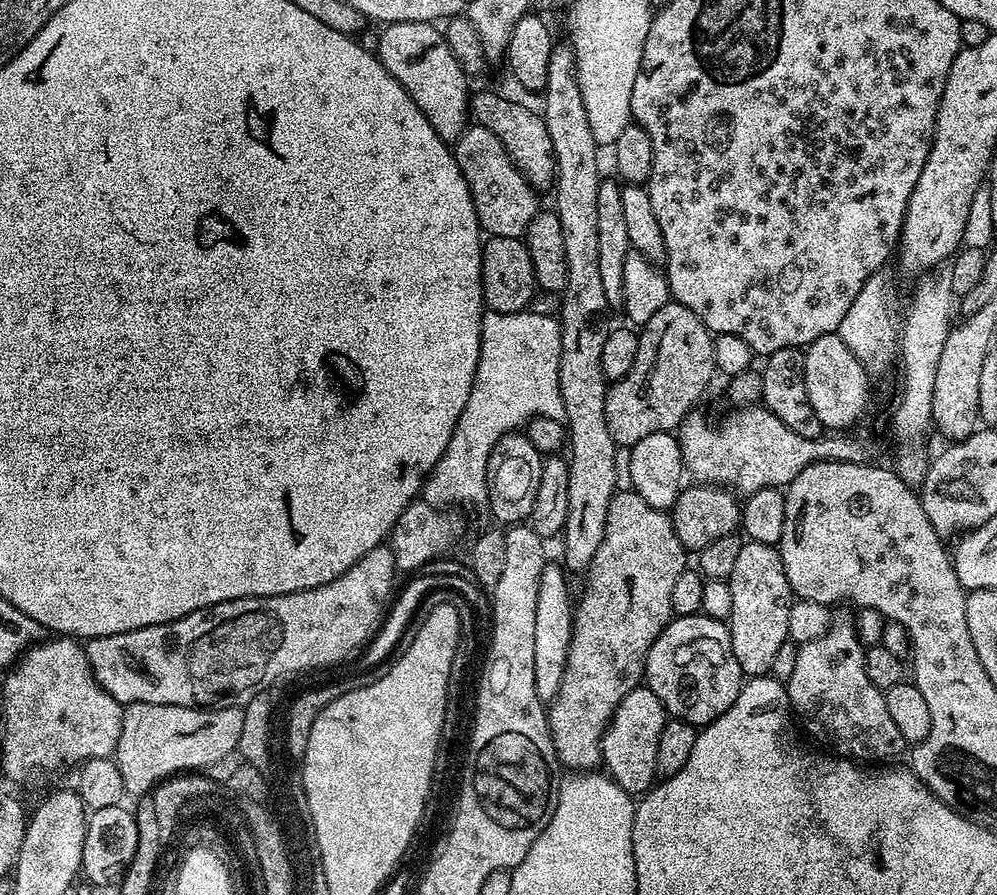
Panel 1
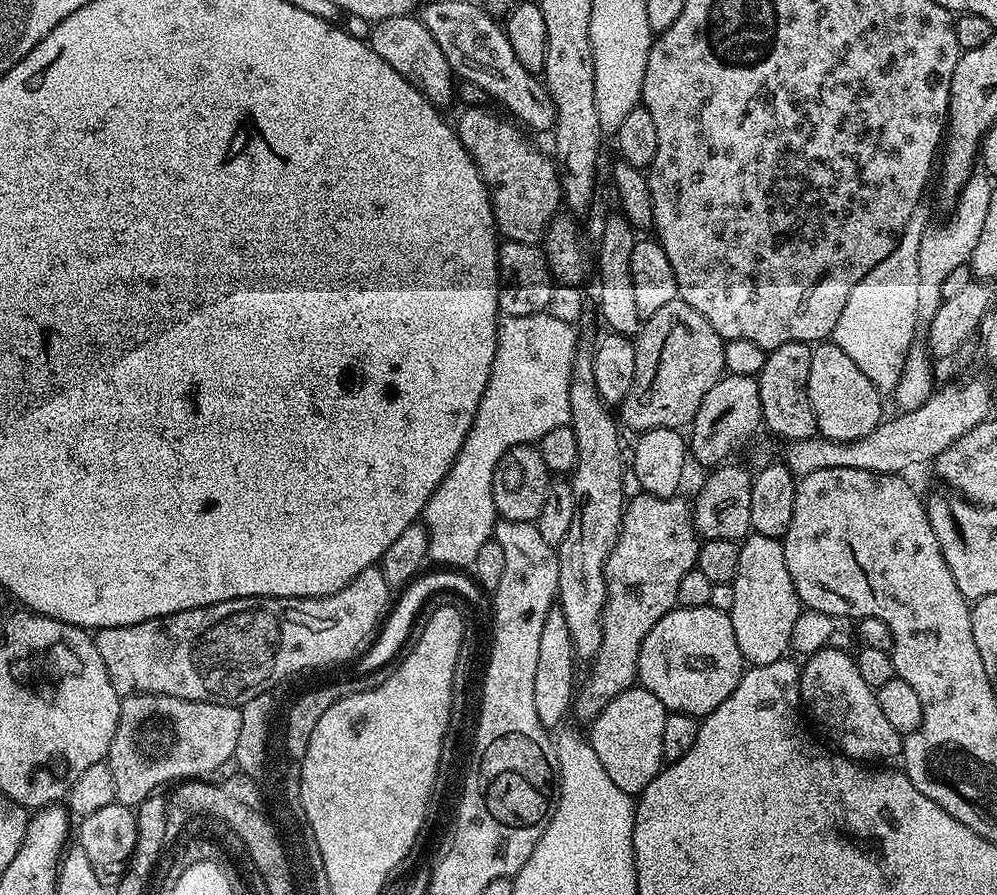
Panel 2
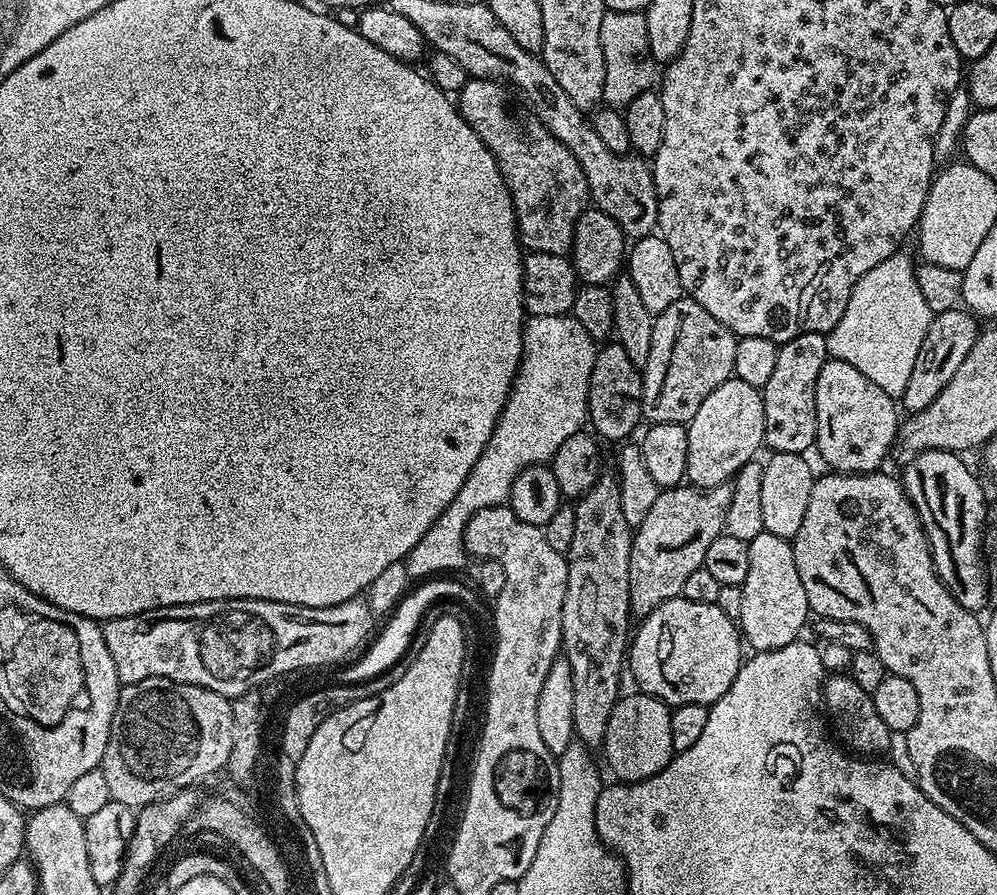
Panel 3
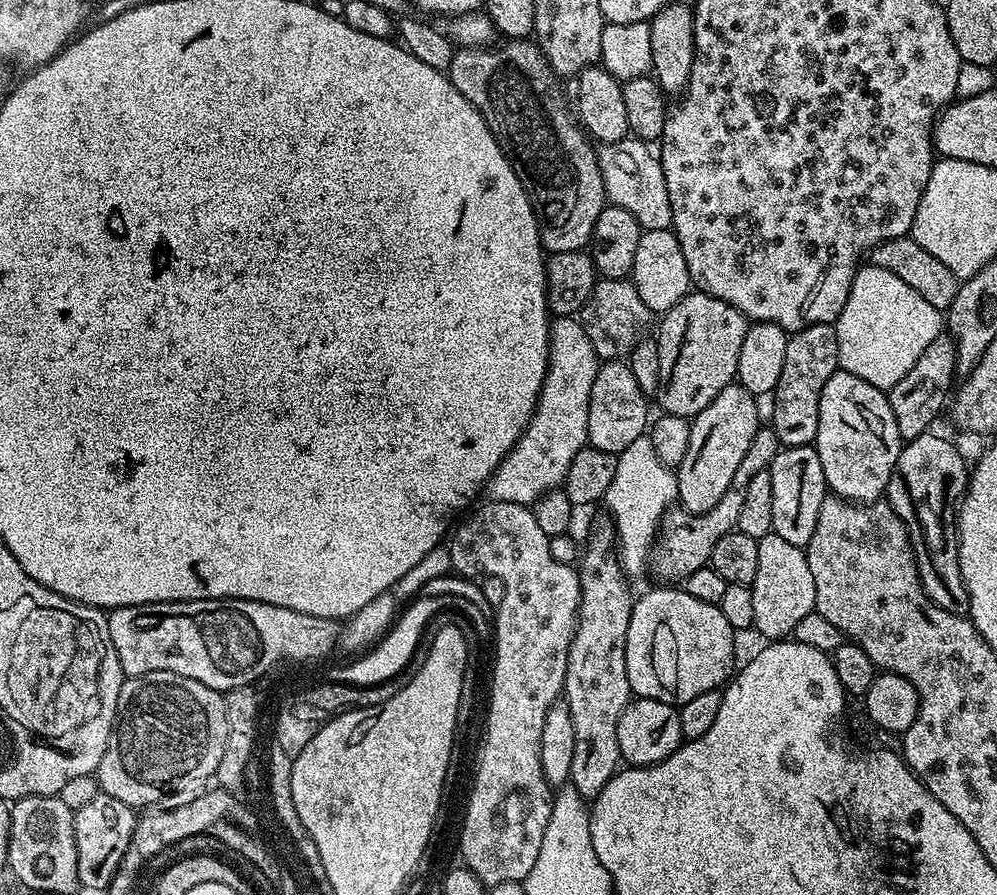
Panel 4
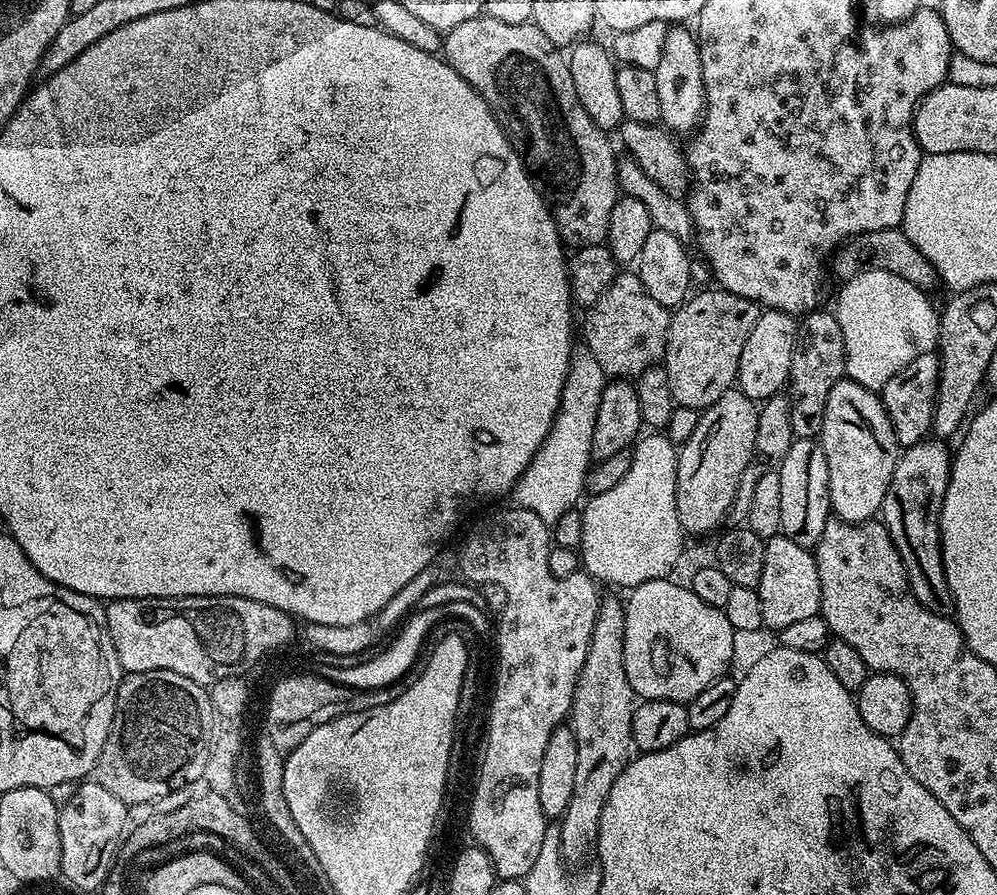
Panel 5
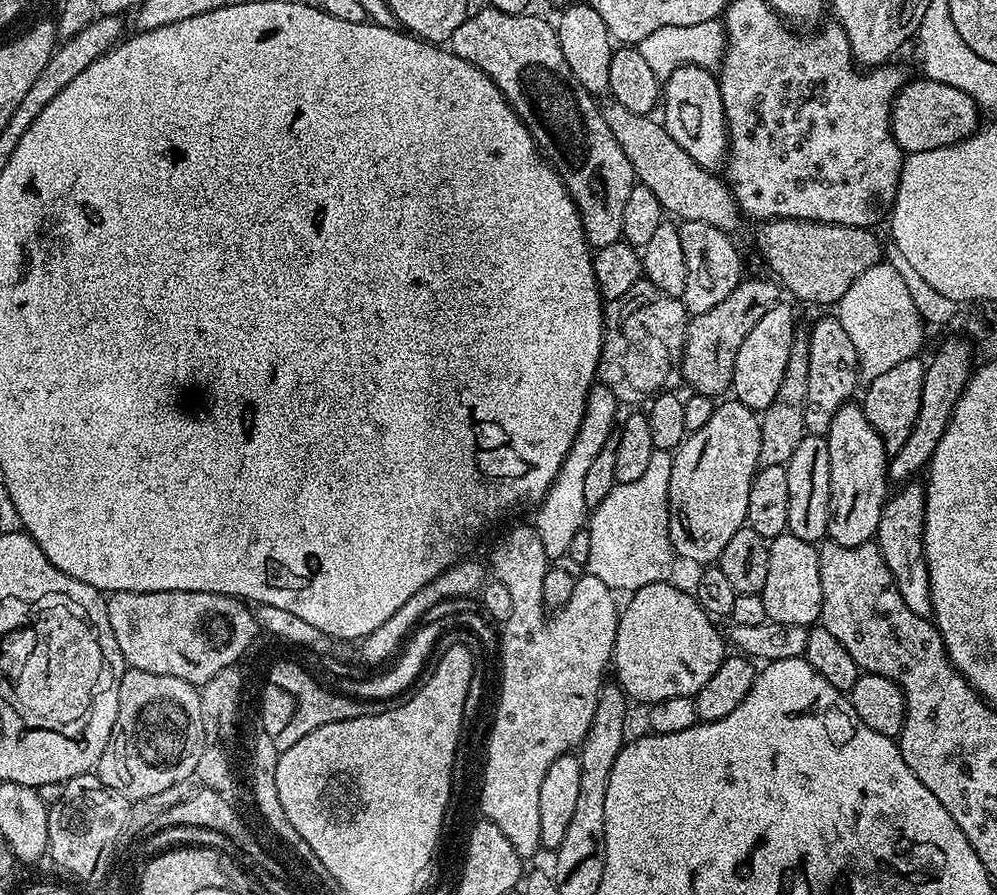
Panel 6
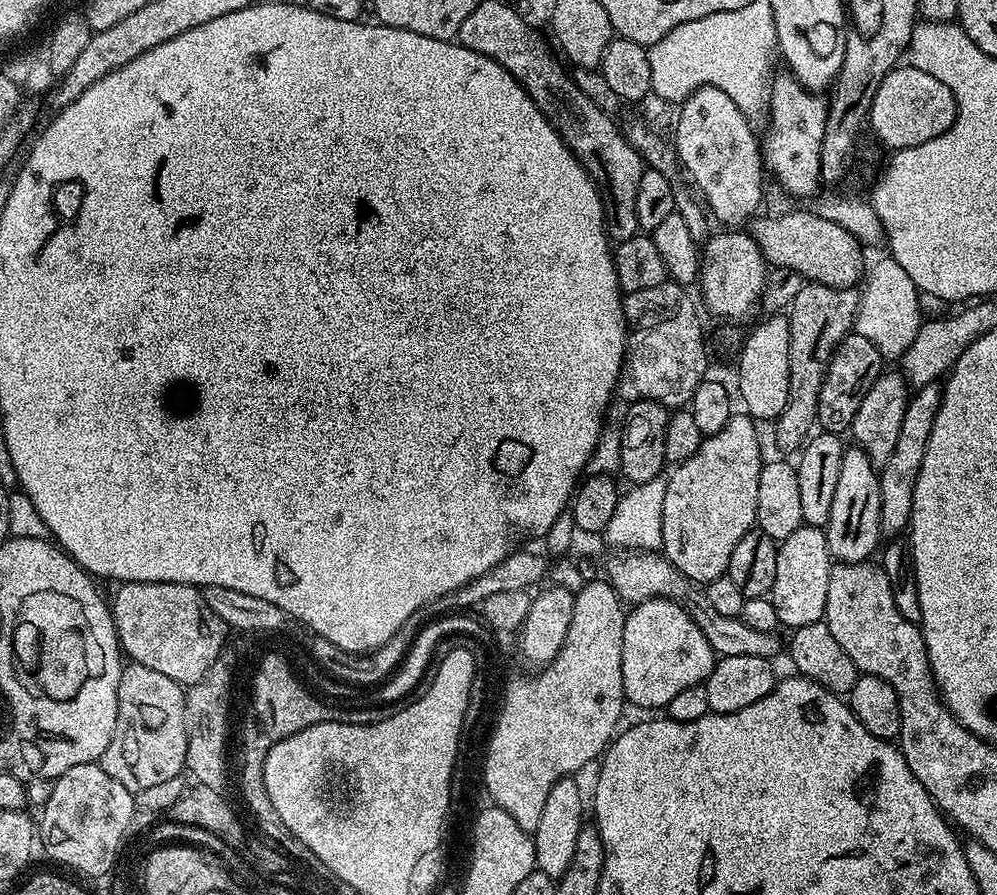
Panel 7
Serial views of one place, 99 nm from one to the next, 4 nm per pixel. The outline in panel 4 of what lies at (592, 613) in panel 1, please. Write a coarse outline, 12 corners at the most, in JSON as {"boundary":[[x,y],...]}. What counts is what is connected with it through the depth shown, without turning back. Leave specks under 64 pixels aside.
{"boundary":[[754,434],[734,482],[705,512],[664,513],[648,555],[656,582],[682,582],[733,531],[746,486],[781,445]]}

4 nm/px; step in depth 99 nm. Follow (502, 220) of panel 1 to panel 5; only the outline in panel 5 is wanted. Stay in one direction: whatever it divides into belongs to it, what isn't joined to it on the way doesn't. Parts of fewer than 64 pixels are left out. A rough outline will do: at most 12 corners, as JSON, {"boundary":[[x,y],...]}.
{"boundary":[[481,14],[443,59],[492,107],[573,249],[604,244],[618,155],[537,24]]}

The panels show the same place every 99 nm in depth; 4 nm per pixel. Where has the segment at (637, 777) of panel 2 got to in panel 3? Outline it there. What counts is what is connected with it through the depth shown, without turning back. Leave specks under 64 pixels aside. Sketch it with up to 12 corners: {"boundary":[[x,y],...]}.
{"boundary":[[621,695],[602,745],[620,782],[650,778],[674,755],[672,708]]}

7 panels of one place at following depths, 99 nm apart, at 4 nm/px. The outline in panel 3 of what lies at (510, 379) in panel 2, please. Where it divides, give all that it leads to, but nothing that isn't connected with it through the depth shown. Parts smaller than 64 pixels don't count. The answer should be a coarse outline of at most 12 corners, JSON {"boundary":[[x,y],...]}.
{"boundary":[[525,319],[520,369],[454,502],[402,562],[462,567],[466,522],[585,427],[597,341]]}

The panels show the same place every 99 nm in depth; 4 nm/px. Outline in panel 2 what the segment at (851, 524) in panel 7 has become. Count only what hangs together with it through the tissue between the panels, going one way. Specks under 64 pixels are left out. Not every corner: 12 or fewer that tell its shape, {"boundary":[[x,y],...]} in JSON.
{"boundary":[[836,343],[813,347],[817,433],[853,444],[882,423],[881,391]]}

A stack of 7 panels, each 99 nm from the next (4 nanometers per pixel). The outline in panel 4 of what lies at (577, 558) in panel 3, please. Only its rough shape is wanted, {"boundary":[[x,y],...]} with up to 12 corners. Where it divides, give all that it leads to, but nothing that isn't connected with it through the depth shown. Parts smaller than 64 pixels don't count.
{"boundary":[[611,519],[583,541],[562,699],[570,784],[591,802],[621,767],[634,693],[634,592]]}

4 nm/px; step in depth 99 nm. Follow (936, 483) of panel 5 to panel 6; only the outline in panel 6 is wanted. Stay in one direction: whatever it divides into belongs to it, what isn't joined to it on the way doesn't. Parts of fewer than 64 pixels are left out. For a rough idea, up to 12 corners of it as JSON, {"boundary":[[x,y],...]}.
{"boundary":[[901,483],[874,543],[902,602],[931,617],[923,537],[927,491]]}

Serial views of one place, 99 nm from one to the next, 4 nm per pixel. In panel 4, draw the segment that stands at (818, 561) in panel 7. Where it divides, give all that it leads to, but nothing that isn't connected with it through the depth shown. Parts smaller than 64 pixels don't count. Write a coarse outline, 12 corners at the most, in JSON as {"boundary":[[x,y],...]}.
{"boundary":[[770,531],[751,582],[754,628],[791,637],[816,610],[808,553]]}

